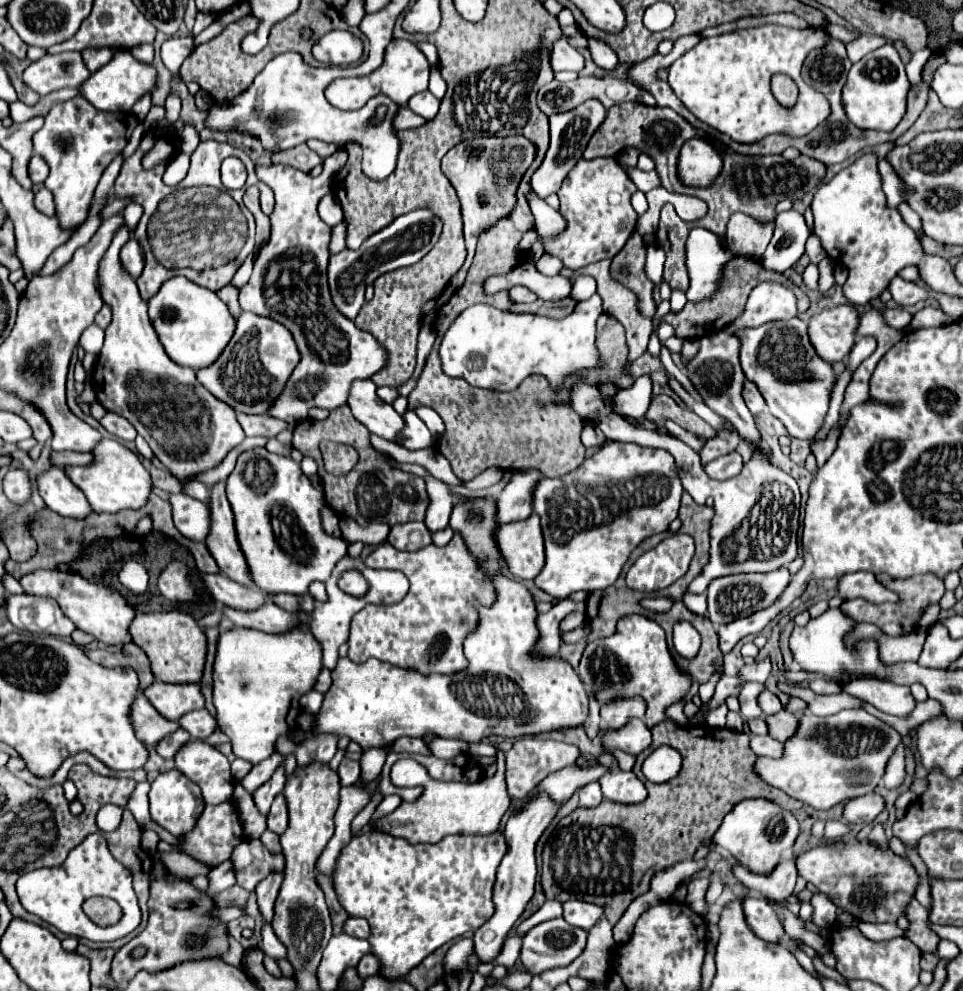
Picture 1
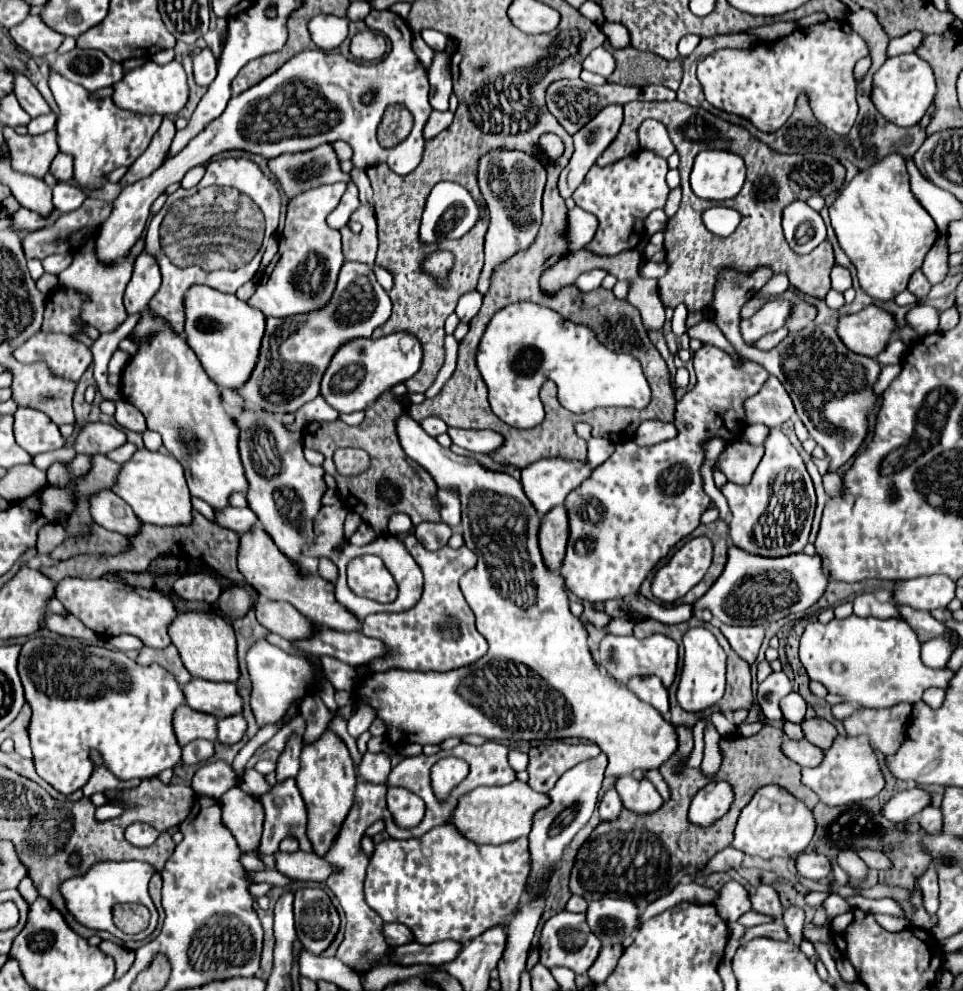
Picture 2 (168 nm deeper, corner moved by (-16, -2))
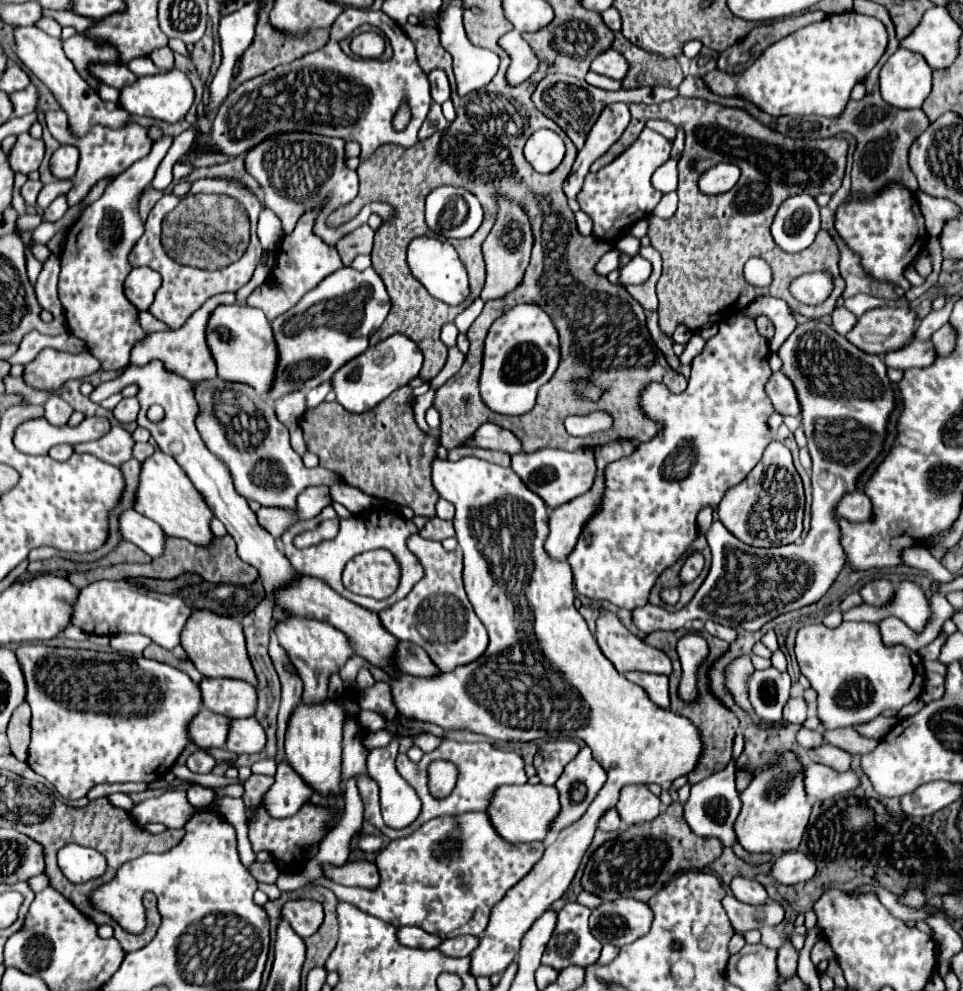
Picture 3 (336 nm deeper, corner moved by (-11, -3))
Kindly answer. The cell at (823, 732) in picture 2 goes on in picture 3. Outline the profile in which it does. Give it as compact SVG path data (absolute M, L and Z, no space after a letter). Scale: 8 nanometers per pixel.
M853 727L849 729L835 729L835 731L823 731L827 743L851 753L851 755L865 755L871 753L877 747L877 739L869 739L859 735Z

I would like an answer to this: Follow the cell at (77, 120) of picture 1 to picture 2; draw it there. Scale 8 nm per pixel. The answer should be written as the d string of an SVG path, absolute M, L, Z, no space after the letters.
M50 72L48 84L60 106L60 118L56 126L58 148L60 152L74 156L74 180L84 190L100 190L108 184L106 176L112 170L136 162L136 158L148 148L152 136L160 128L160 114L132 114L128 110L116 108L112 98L90 100L90 92L68 82L66 78L60 78L54 72Z

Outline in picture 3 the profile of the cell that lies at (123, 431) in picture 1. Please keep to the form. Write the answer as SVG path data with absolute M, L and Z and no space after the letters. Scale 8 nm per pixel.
M137 397L123 399L123 401L113 409L113 413L115 413L115 417L117 417L121 423L135 421L135 419L137 419L137 413L139 413L139 401L137 401Z

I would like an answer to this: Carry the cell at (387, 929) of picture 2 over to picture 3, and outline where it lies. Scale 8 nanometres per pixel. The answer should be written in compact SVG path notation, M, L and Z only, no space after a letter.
M399 927L399 941L407 947L437 949L443 939L439 935L431 935L427 931L423 931L421 927Z

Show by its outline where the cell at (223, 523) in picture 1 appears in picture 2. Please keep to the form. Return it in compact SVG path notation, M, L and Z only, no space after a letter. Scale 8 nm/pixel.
M260 524L252 526L252 530L248 530L246 534L240 534L238 570L242 572L244 580L266 600L290 602L308 620L312 620L316 624L322 624L326 628L332 628L332 630L344 630L344 632L360 630L360 624L356 622L356 618L336 602L334 584L326 582L318 574L302 576L288 562L288 558L284 558L284 554L280 554L280 550L276 550L274 542L268 538L268 534L264 534Z

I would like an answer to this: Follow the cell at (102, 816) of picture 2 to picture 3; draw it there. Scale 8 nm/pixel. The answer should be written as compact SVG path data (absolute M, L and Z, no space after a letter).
M165 791L163 795L155 797L155 799L147 799L139 805L135 805L135 819L145 825L145 823L163 823L169 829L181 829L191 815L199 813L199 811L217 811L217 799L213 799L213 803L209 803L207 807L193 807L187 797L185 791Z

